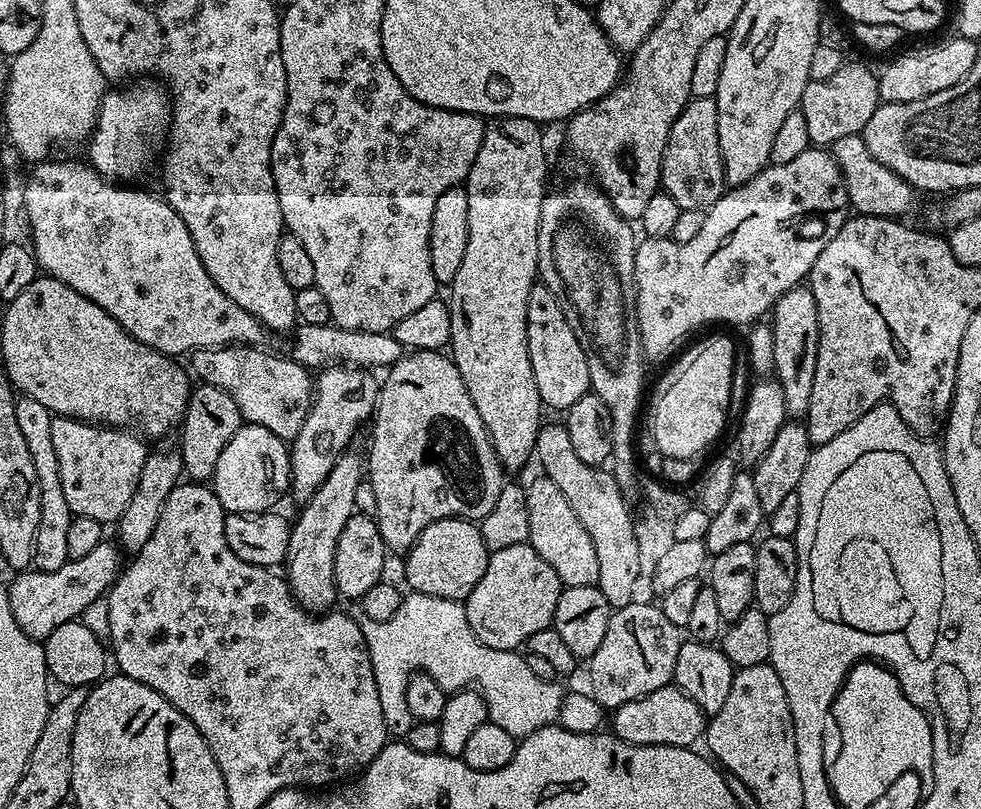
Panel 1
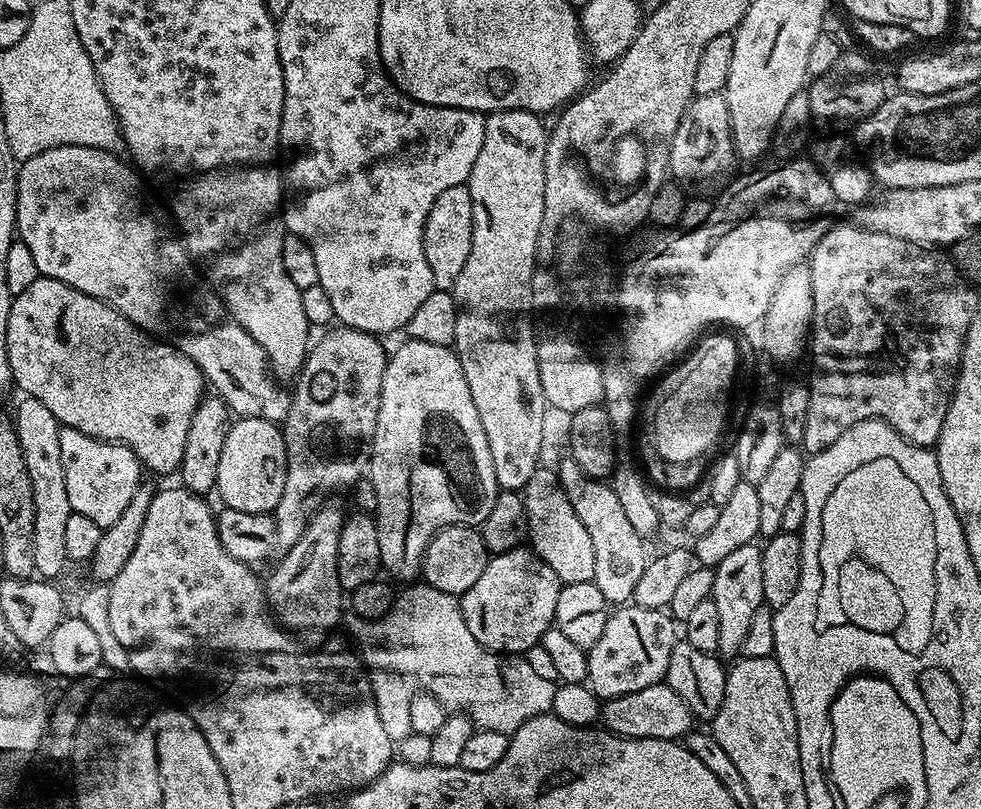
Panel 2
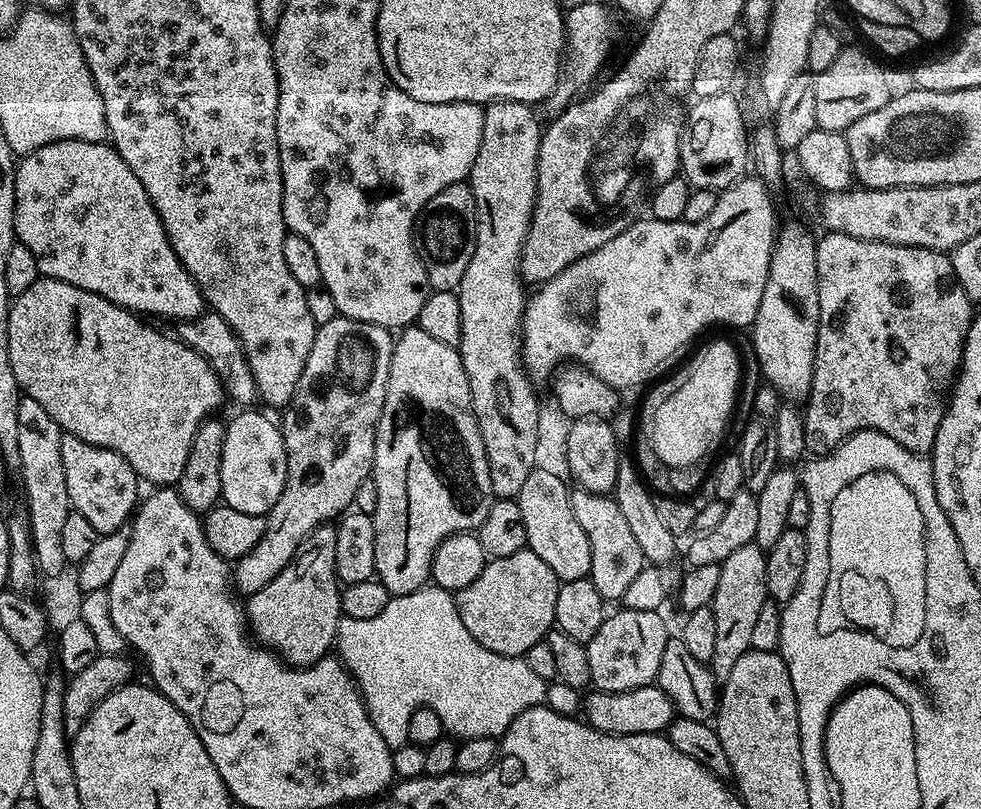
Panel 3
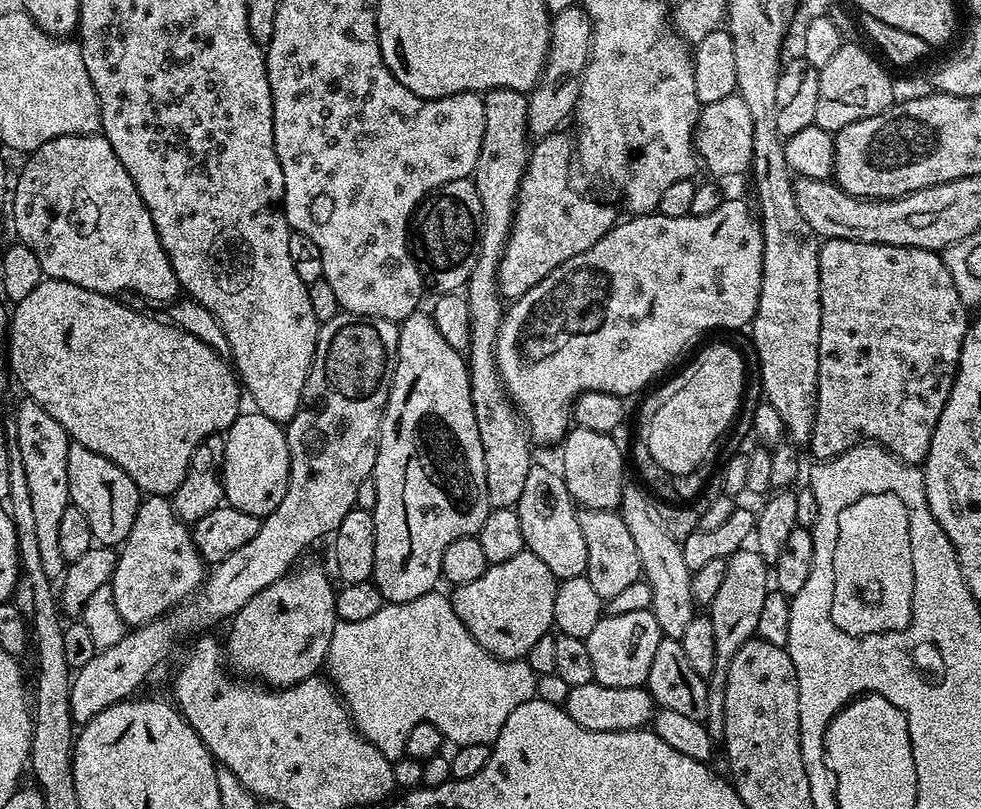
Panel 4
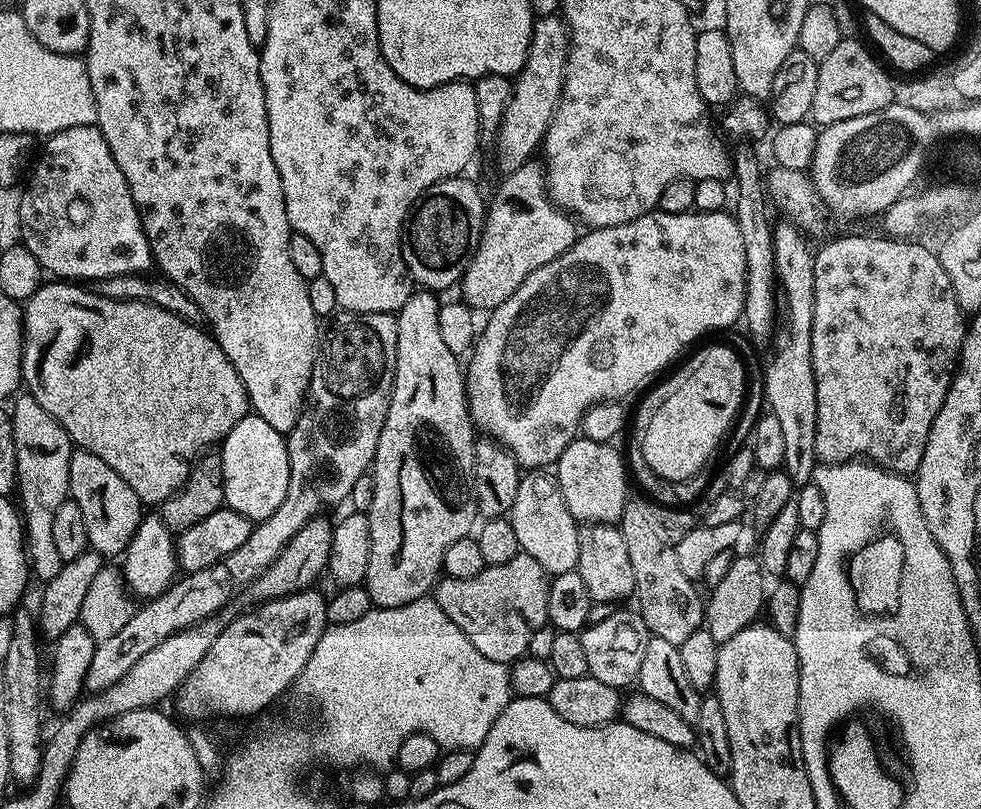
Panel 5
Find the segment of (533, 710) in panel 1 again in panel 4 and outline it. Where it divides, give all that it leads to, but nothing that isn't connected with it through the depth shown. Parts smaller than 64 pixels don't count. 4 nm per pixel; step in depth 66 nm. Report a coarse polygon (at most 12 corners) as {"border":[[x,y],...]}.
{"border":[[440,590],[339,621],[326,676],[396,758],[491,745],[537,695]]}

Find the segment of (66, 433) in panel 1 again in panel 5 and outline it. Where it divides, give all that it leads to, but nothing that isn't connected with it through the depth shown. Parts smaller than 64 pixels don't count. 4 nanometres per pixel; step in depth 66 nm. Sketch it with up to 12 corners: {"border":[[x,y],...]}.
{"border":[[76,448],[68,491],[89,549],[123,557],[138,494],[98,454]]}

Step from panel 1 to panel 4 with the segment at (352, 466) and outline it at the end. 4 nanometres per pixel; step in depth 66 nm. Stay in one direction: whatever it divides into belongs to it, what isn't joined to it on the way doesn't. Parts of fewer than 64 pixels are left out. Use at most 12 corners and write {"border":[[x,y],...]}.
{"border":[[312,564],[230,620],[227,659],[288,688],[325,667],[337,589]]}

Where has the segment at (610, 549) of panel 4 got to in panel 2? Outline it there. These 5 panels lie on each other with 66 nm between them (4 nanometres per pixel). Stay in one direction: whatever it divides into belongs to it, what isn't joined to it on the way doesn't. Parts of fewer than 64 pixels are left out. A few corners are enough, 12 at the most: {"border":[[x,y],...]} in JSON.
{"border":[[558,475],[594,546],[592,583],[627,605],[650,559],[611,483]]}

